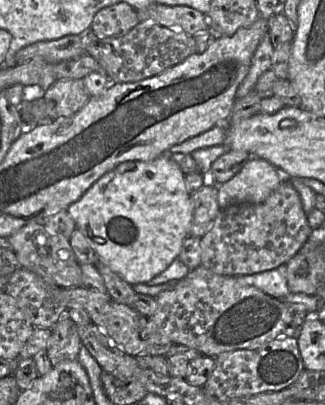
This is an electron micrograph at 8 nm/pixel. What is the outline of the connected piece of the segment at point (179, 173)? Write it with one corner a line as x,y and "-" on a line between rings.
161,154
151,161
128,161
100,177
67,211
98,259
130,285
147,283
163,272
180,254
193,223
192,193
187,190
185,174
172,157

